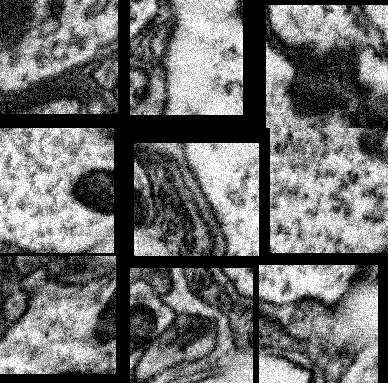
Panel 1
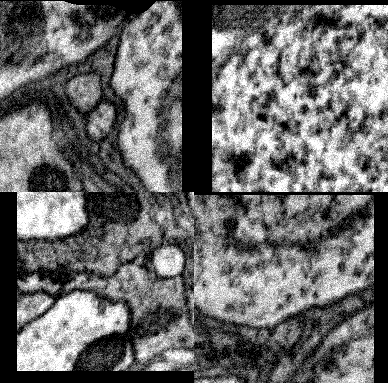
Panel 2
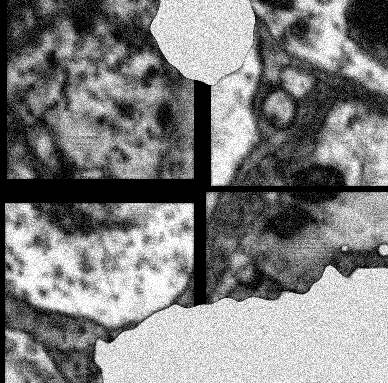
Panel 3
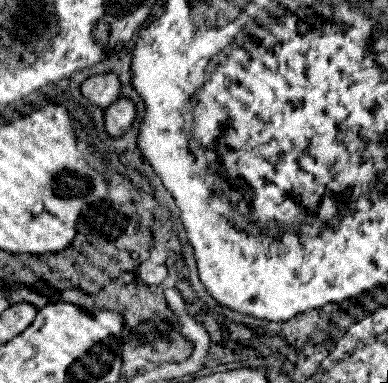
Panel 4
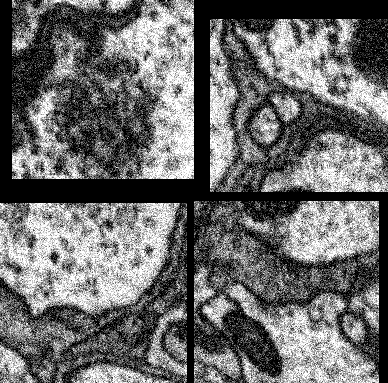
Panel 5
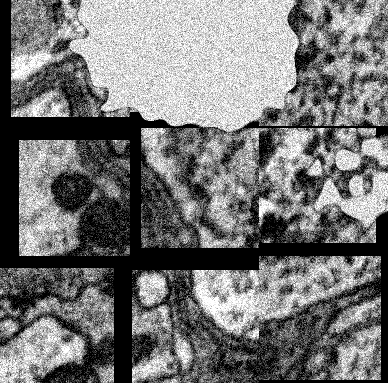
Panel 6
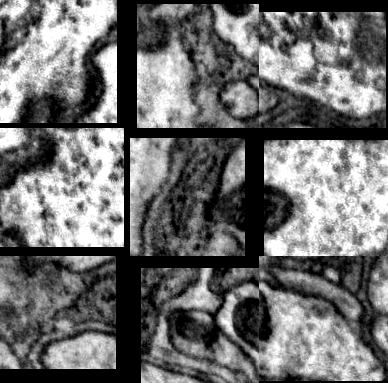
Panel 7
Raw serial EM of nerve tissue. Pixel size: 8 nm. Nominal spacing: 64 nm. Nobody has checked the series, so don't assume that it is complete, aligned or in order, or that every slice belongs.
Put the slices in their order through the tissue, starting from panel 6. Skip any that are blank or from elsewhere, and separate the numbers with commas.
6, 2, 4, 3, 5, 1, 7

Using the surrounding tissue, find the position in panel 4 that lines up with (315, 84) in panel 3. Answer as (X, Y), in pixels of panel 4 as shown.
(89, 90)

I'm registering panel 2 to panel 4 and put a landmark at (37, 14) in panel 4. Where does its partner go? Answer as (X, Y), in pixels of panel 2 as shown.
(25, 15)

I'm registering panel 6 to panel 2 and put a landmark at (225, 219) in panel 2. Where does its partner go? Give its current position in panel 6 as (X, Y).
(251, 208)

